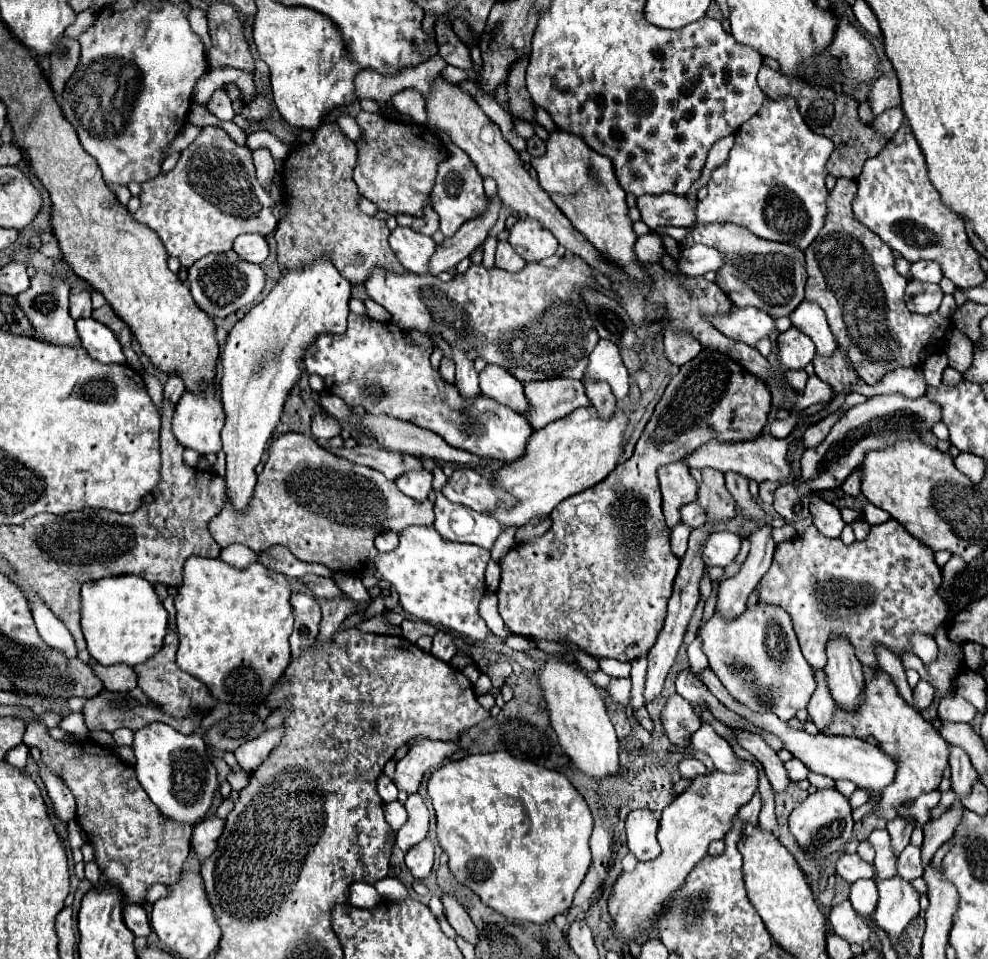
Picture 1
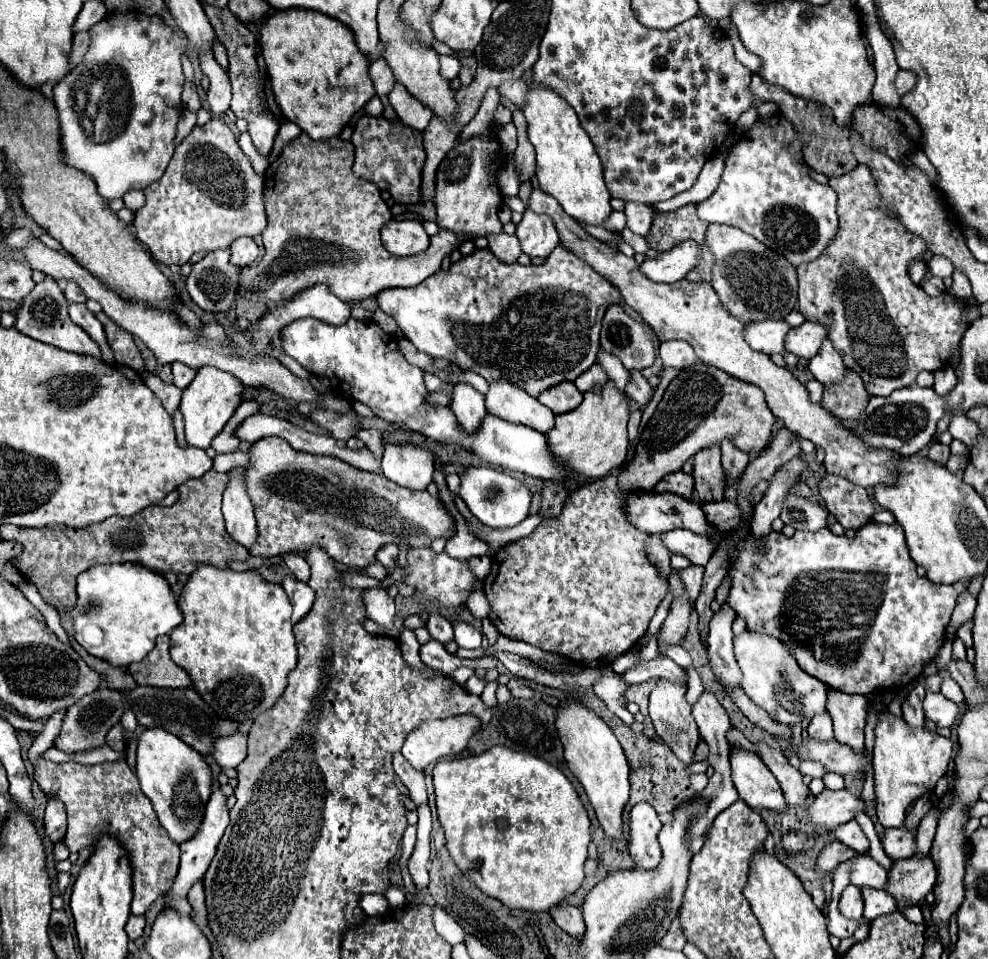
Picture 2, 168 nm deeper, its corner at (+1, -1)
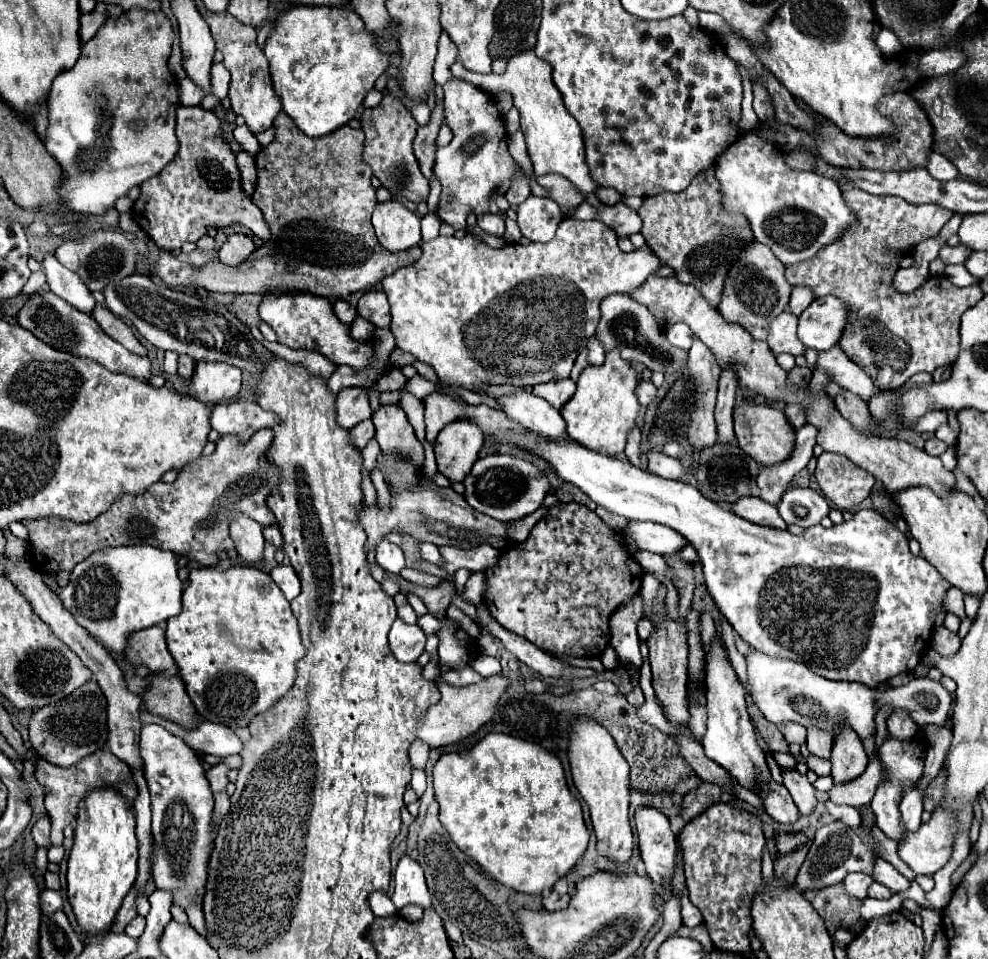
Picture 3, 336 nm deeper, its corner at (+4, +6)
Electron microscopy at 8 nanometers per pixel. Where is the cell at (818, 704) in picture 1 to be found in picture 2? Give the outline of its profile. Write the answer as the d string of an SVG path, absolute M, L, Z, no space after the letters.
M817 714L809 728L807 728L807 734L819 742L829 742L833 740L833 720L829 714Z

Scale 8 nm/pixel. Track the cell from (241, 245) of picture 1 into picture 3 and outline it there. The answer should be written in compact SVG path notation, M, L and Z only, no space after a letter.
M236 233L226 239L226 243L220 247L218 255L220 255L220 261L226 265L240 265L254 249L256 249L256 245L252 243L252 239L248 235Z

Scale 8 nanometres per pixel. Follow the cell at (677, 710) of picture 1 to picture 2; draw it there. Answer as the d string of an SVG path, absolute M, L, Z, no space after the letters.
M661 680L657 682L657 686L653 688L651 696L649 696L649 716L653 720L653 726L659 734L659 738L675 752L675 756L685 762L685 764L693 764L693 752L699 740L699 728L693 720L691 714L691 704L685 700L685 684L673 684L671 680Z

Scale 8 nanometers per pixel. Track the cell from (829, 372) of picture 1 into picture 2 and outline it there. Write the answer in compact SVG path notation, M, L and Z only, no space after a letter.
M847 370L843 382L825 386L821 406L825 406L833 416L841 420L857 420L867 402L869 394L863 386L861 376L853 370Z

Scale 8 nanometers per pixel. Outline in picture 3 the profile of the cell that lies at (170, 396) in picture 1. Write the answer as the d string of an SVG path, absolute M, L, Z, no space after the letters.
M182 355L178 359L178 375L184 379L190 379L194 373L194 359L190 359L188 355Z

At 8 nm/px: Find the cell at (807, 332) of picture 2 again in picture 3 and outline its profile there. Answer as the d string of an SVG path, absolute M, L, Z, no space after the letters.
M838 297L814 299L798 317L798 339L816 351L826 351L838 343L846 325L846 303Z

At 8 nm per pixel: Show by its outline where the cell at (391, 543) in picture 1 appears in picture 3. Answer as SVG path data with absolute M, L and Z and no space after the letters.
M382 541L376 547L376 563L386 571L386 573L400 573L406 563L404 563L404 553L398 545L390 543L390 541Z

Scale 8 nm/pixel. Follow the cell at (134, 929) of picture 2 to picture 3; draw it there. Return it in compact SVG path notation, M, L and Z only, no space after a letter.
M140 915L134 917L134 919L126 925L126 929L124 929L124 933L130 935L130 937L140 937L142 931L144 931L144 917L140 917Z

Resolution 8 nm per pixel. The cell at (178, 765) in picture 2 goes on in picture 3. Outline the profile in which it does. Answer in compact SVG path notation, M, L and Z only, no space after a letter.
M144 725L140 735L140 757L142 757L142 769L144 777L148 781L150 799L152 799L152 835L156 843L154 853L154 867L152 867L152 879L158 889L168 889L174 893L174 903L182 905L184 909L190 903L192 895L204 895L206 885L206 865L212 851L212 809L214 809L214 797L210 793L210 785L206 781L206 773L202 769L200 759L196 753L176 735L172 735L168 729L160 725Z

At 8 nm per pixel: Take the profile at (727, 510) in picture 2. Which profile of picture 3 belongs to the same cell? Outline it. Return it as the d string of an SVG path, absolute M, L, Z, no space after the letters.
M740 497L738 501L732 503L732 511L756 525L768 525L768 527L778 527L778 529L786 529L786 523L782 521L782 517L778 515L778 509L766 501L762 501L760 497Z

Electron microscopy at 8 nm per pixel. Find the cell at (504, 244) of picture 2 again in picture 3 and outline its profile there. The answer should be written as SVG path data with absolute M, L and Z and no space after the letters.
M482 215L478 217L478 227L488 233L488 235L494 235L494 237L502 237L504 235L504 219L498 217L498 215Z

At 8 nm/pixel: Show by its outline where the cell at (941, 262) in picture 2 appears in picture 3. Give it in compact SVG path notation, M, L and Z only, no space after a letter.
M944 245L944 247L940 249L938 259L942 259L946 265L952 265L952 263L964 263L968 255L970 255L970 249L964 247L964 245L958 245L958 247Z

